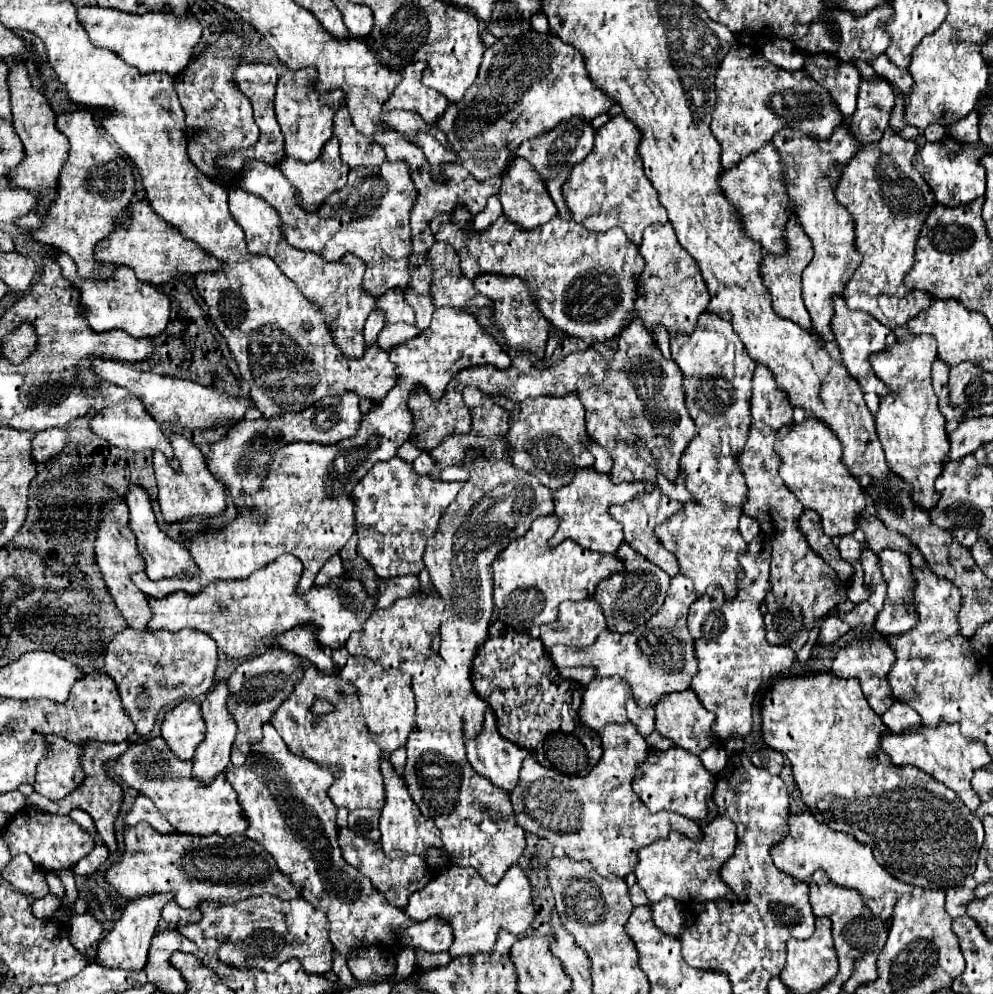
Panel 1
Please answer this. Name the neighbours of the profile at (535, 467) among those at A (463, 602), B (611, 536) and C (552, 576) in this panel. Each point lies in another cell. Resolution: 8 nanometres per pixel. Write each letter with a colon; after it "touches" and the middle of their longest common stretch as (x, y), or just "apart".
A: touches (508, 447)
B: touches (573, 478)
C: apart

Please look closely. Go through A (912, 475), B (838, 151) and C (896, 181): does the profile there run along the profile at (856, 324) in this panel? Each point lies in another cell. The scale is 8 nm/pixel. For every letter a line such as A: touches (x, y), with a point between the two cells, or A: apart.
A: touches (872, 369)
B: touches (832, 315)
C: touches (866, 312)

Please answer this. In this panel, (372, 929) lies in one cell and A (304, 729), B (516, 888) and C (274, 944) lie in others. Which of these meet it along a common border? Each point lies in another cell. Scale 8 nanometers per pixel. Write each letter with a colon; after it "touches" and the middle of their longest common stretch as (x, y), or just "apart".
A: touches (307, 759)
B: touches (432, 917)
C: touches (324, 916)

